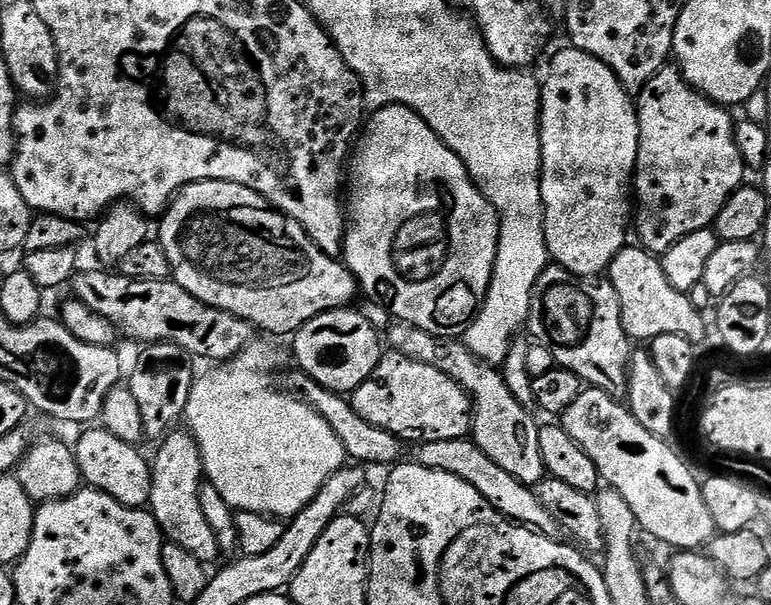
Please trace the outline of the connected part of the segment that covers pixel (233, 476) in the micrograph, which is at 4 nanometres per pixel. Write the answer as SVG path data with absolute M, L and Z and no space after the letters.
M253 342L231 359L209 367L212 369L205 376L197 375L193 379L183 419L188 420L187 431L192 433L200 448L207 483L216 487L229 508L273 518L291 518L316 497L332 473L345 467L346 457L342 442L338 442L338 434L330 430L327 422L309 404L287 391L272 389L272 380L264 369L271 364L263 346Z

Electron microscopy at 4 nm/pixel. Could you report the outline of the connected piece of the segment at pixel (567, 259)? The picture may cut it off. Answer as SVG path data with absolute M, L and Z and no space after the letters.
M565 46L561 52L552 56L548 69L544 72L544 80L539 81L540 90L540 211L542 213L542 229L544 231L544 244L548 248L548 255L561 268L570 270L579 276L596 276L603 273L613 256L625 247L624 219L630 216L630 181L636 170L636 158L638 156L638 118L636 117L636 105L629 89L624 83L594 54L583 52L580 48Z

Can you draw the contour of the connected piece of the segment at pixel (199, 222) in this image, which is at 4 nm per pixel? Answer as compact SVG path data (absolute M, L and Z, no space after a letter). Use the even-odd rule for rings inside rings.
M200 180L200 181L198 181L198 183L196 183L196 184L189 184L189 185L188 185L188 187L187 187L187 188L182 188L182 189L180 189L180 191L179 191L179 192L177 192L177 193L176 193L176 195L175 195L175 196L173 196L173 197L172 197L172 202L171 202L171 204L169 204L169 205L168 205L168 207L167 207L167 209L166 209L166 211L165 211L165 212L164 212L164 213L163 213L163 215L161 215L161 216L160 216L160 217L159 217L159 220L158 220L158 223L160 223L160 236L159 236L159 235L158 235L158 242L159 242L159 243L160 243L160 245L161 245L161 246L162 246L162 250L163 250L163 251L164 251L164 253L165 253L165 254L166 254L166 258L167 258L167 259L168 259L168 267L169 267L169 269L170 269L170 276L171 276L171 279L173 279L173 280L175 280L175 282L176 282L176 284L177 284L177 285L178 285L178 286L182 286L182 290L186 290L186 291L187 291L187 292L189 292L189 293L190 293L190 294L194 294L194 298L195 298L195 299L196 299L196 300L201 300L201 301L202 301L202 302L206 302L206 306L214 306L214 307L215 307L215 308L217 308L217 309L218 309L218 310L222 310L222 311L223 311L223 312L229 312L229 313L230 313L230 314L234 314L234 315L235 315L235 316L237 316L237 317L238 317L238 318L242 318L242 319L243 319L243 320L245 320L245 321L246 321L246 322L247 322L247 323L248 323L248 324L251 324L251 325L252 325L252 327L253 327L253 329L256 329L256 330L259 330L259 331L260 331L260 328L261 328L261 330L262 330L262 331L264 331L264 332L288 332L288 333L287 333L287 334L292 334L292 333L295 333L295 331L296 331L296 329L297 329L297 328L300 328L300 327L302 327L302 325L304 325L304 323L306 323L306 321L307 321L307 320L309 320L309 319L310 319L310 318L314 318L314 317L315 317L315 316L317 316L317 315L318 315L318 314L322 314L322 313L323 313L323 312L329 312L329 311L330 311L330 310L334 310L334 309L335 309L335 308L346 308L346 307L349 307L349 305L351 305L351 304L352 304L352 303L353 303L353 302L352 302L352 301L351 301L351 300L352 300L352 299L354 299L354 298L355 298L355 296L358 296L358 285L357 285L357 282L356 282L356 279L355 279L355 278L354 278L354 277L353 277L353 276L352 276L352 271L351 271L351 270L349 270L349 268L348 268L348 267L346 267L346 266L345 266L345 265L344 265L344 264L343 264L343 263L341 263L341 261L340 261L340 260L339 260L339 259L336 259L336 258L333 258L333 257L330 257L330 256L328 256L328 255L326 255L326 254L325 254L325 252L323 252L323 251L322 251L322 250L321 250L321 249L320 249L320 247L319 247L319 246L318 246L318 245L317 245L317 244L315 244L315 243L314 243L314 242L313 242L313 240L312 240L312 239L311 239L311 238L310 238L310 237L308 237L308 235L306 235L306 234L305 234L305 232L304 232L304 227L302 227L302 225L301 225L301 224L300 224L300 223L298 223L298 222L297 222L297 221L296 221L296 220L290 220L290 219L288 219L288 217L287 217L287 216L285 216L285 215L284 215L284 213L283 213L283 212L281 212L281 211L280 211L280 209L278 209L278 208L273 208L273 206L272 206L272 203L270 203L270 201L269 201L269 200L267 200L267 199L266 199L266 198L262 198L262 197L261 197L261 196L259 196L259 194L257 194L257 192L248 192L248 193L247 193L247 196L245 196L245 193L244 193L244 192L243 192L243 191L240 191L240 190L236 190L236 191L233 191L233 188L234 188L234 186L233 186L233 184L231 184L231 183L230 183L230 182L226 182L226 181L225 181L225 180ZM232 191L233 191L233 192L236 192L236 193L234 193L234 194L233 194L233 196L232 196L232 200L233 200L233 202L234 202L234 203L236 203L236 205L234 205L234 206L233 206L233 208L231 208L231 206L230 206L230 205L228 205L228 192L232 192ZM243 195L244 195L244 196L245 196L245 197L246 197L246 198L248 198L248 200L249 200L249 204L248 204L248 205L246 205L246 206L245 206L245 208L243 208L243 206L242 206L242 205L240 205L240 203L242 203L242 202L243 202L243 200L244 200L244 196L243 196Z

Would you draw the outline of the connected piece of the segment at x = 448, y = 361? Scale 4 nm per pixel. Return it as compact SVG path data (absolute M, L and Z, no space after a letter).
M396 322L387 329L386 344L409 360L426 362L442 370L468 394L470 401L470 438L480 447L490 462L498 462L506 474L521 480L529 486L545 479L544 463L538 450L536 432L528 425L528 411L520 404L506 386L503 371L489 361L479 360L459 339L440 340L439 335L424 332L413 324Z

